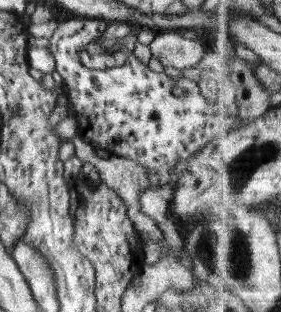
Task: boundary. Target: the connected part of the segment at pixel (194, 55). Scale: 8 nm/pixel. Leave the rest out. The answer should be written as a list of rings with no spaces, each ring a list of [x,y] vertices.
[[[177,30],[156,32],[150,43],[152,57],[164,67],[189,69],[204,59],[206,47],[199,39],[181,36]]]

